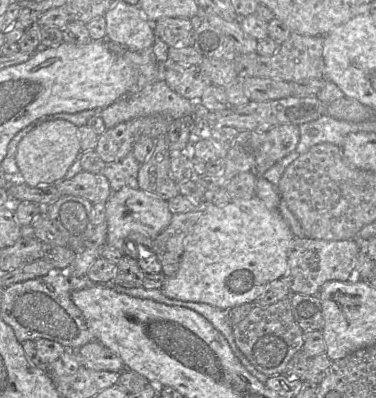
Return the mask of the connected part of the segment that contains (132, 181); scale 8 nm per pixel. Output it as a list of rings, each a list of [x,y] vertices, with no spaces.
[[[130,152],[118,162],[104,162],[98,160],[92,167],[90,173],[105,176],[110,184],[112,193],[119,191],[123,187],[138,189],[138,171],[141,164]]]

